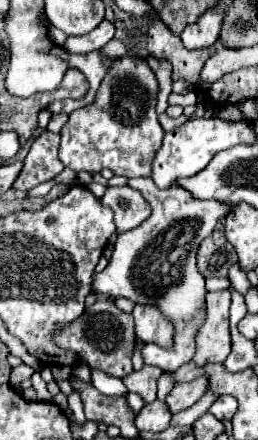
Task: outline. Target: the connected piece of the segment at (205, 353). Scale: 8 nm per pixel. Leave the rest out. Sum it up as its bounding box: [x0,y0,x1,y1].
[192,292,230,366]

